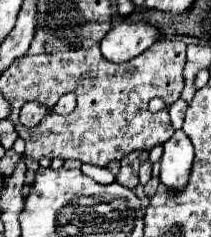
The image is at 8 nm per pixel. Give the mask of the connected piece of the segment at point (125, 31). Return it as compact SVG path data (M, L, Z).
M120 22L102 38L102 56L114 64L124 64L156 42L156 28L150 24Z

